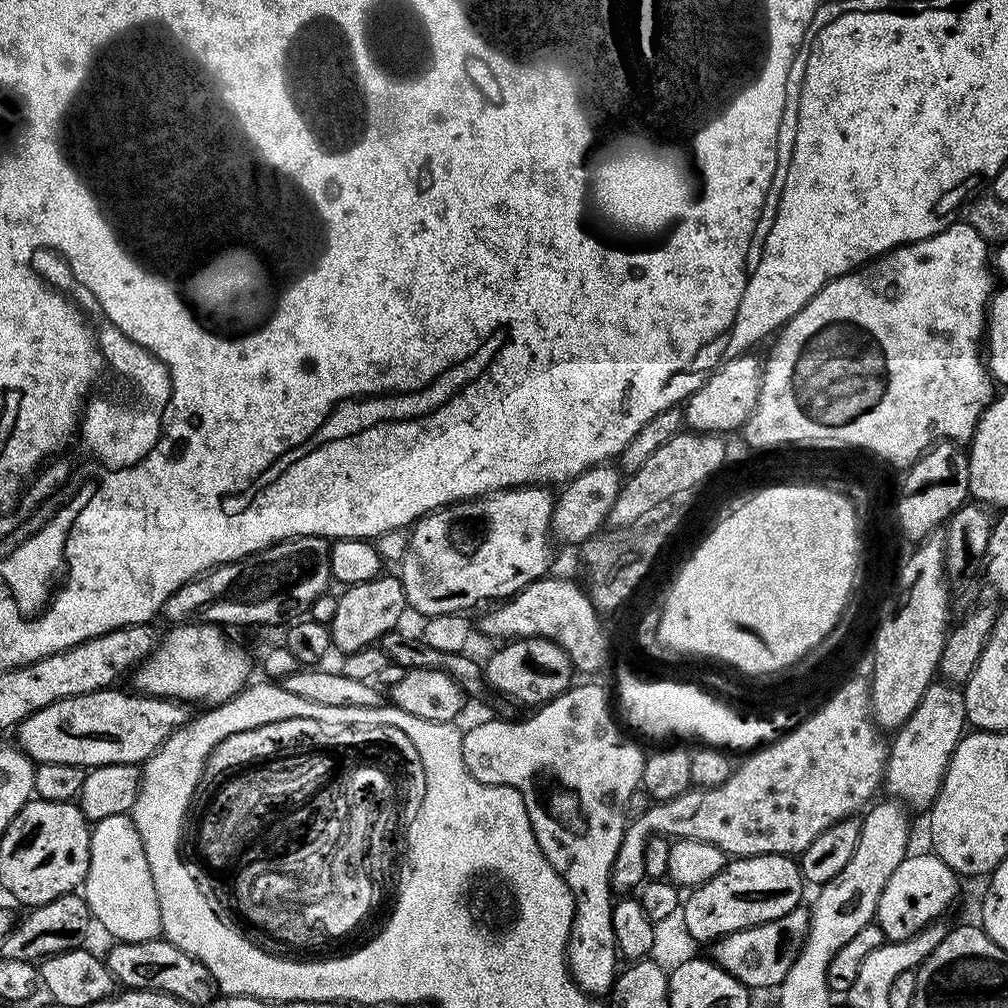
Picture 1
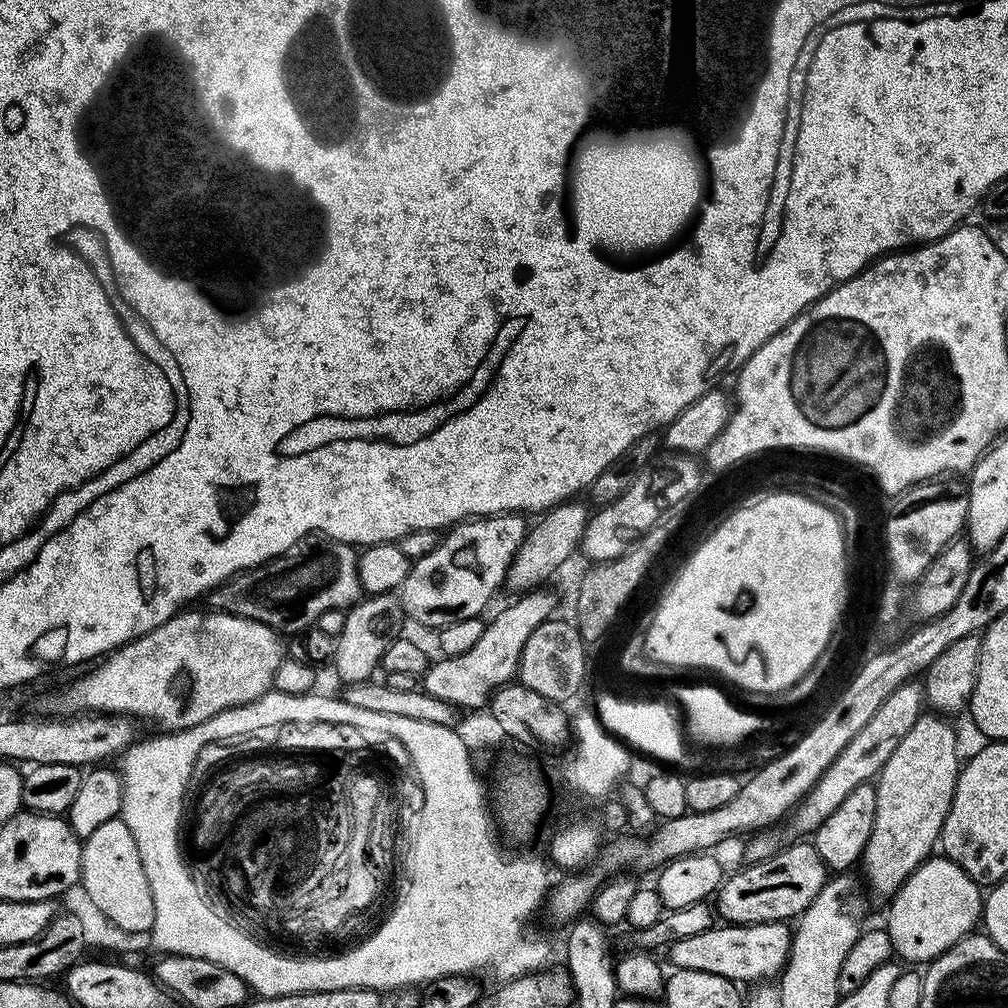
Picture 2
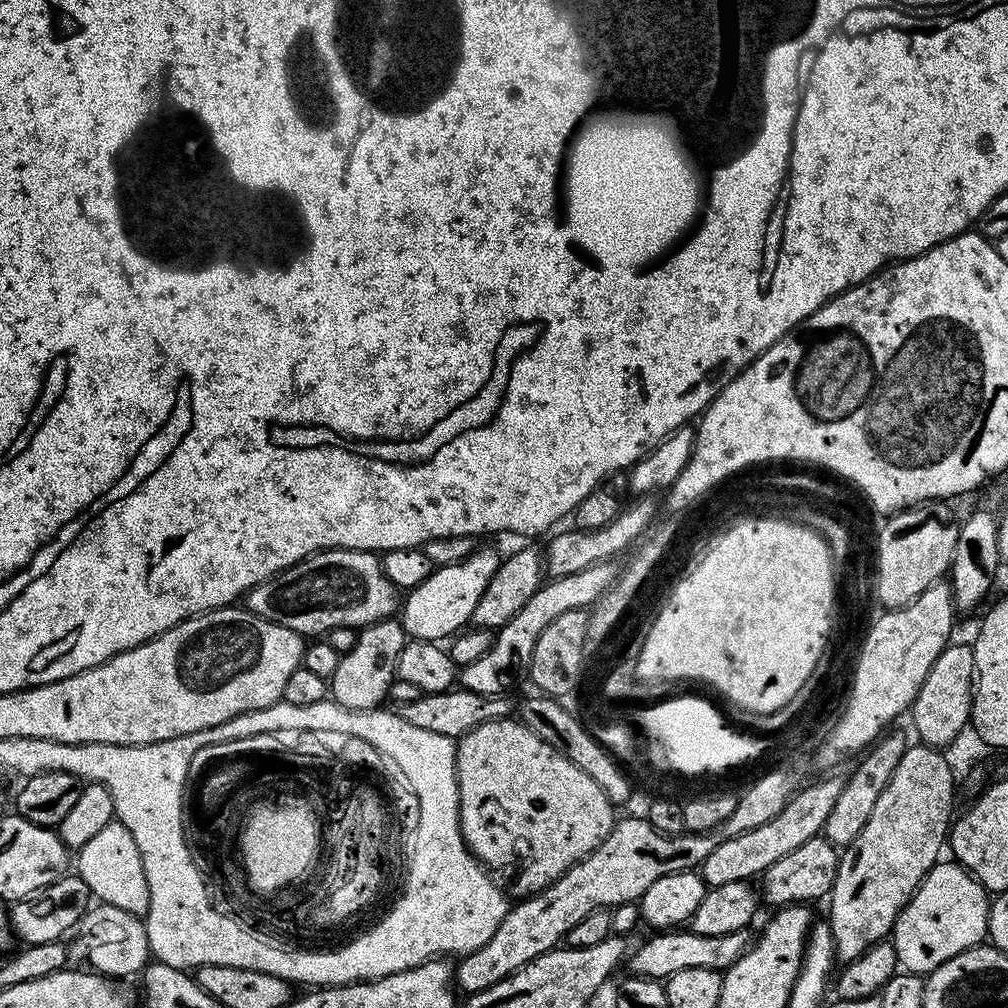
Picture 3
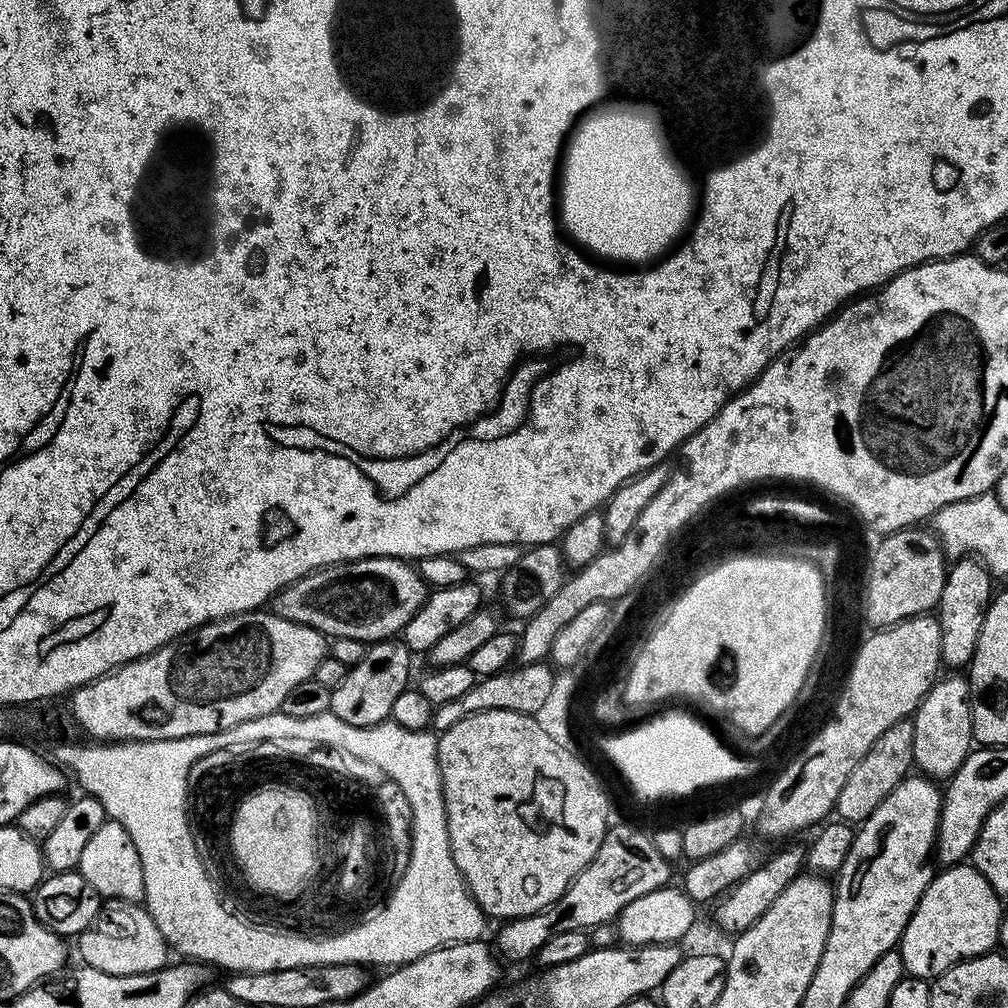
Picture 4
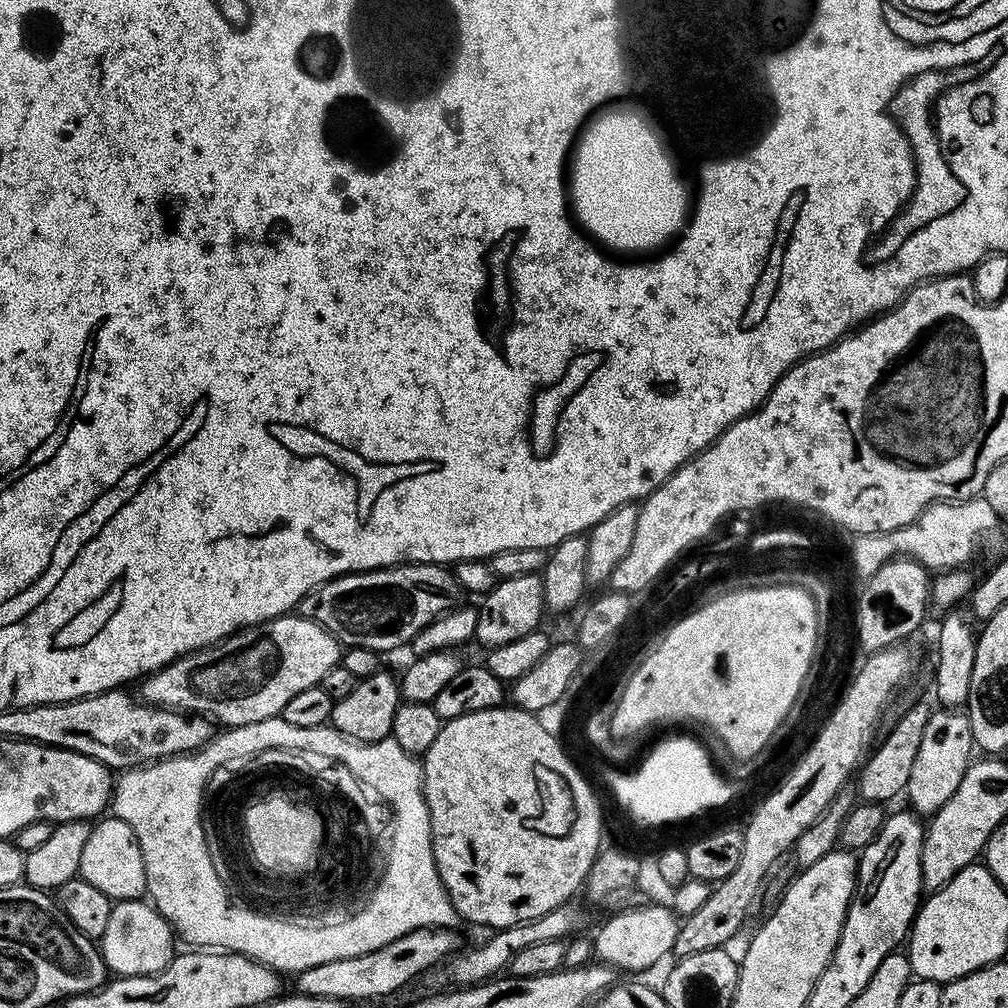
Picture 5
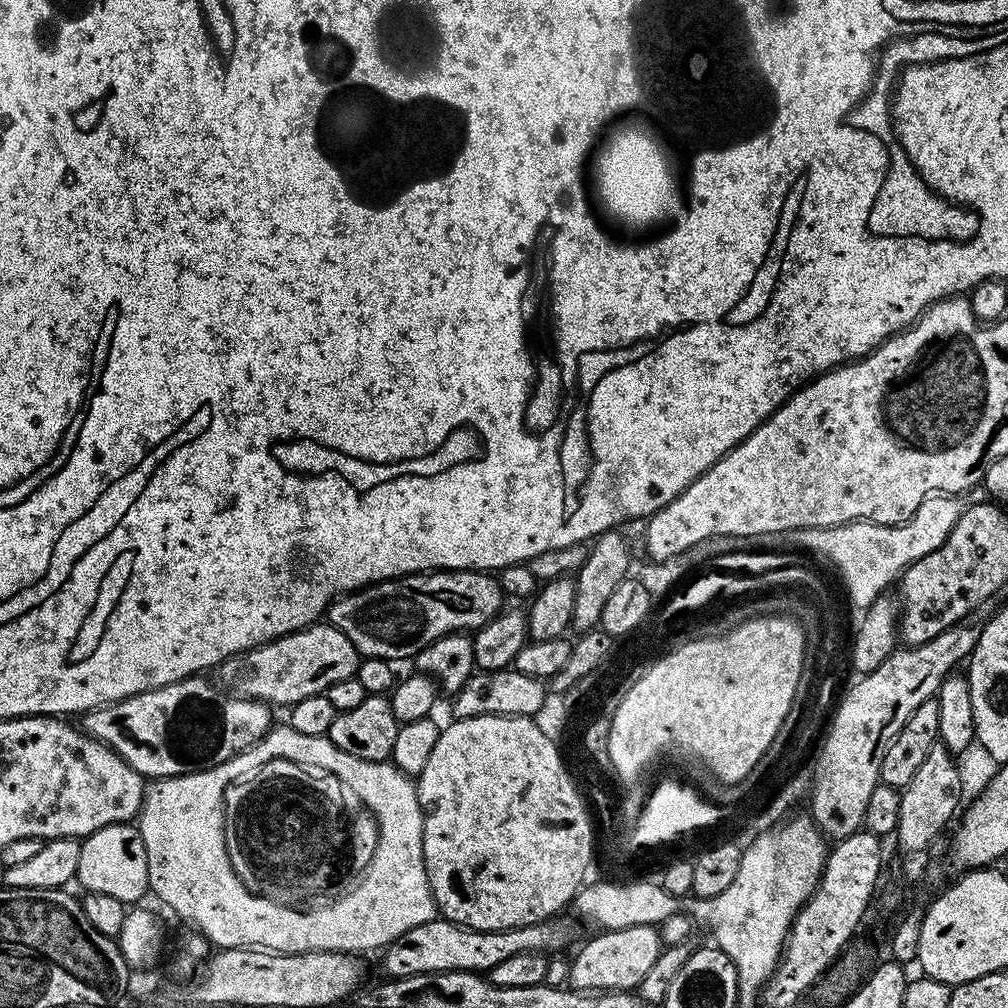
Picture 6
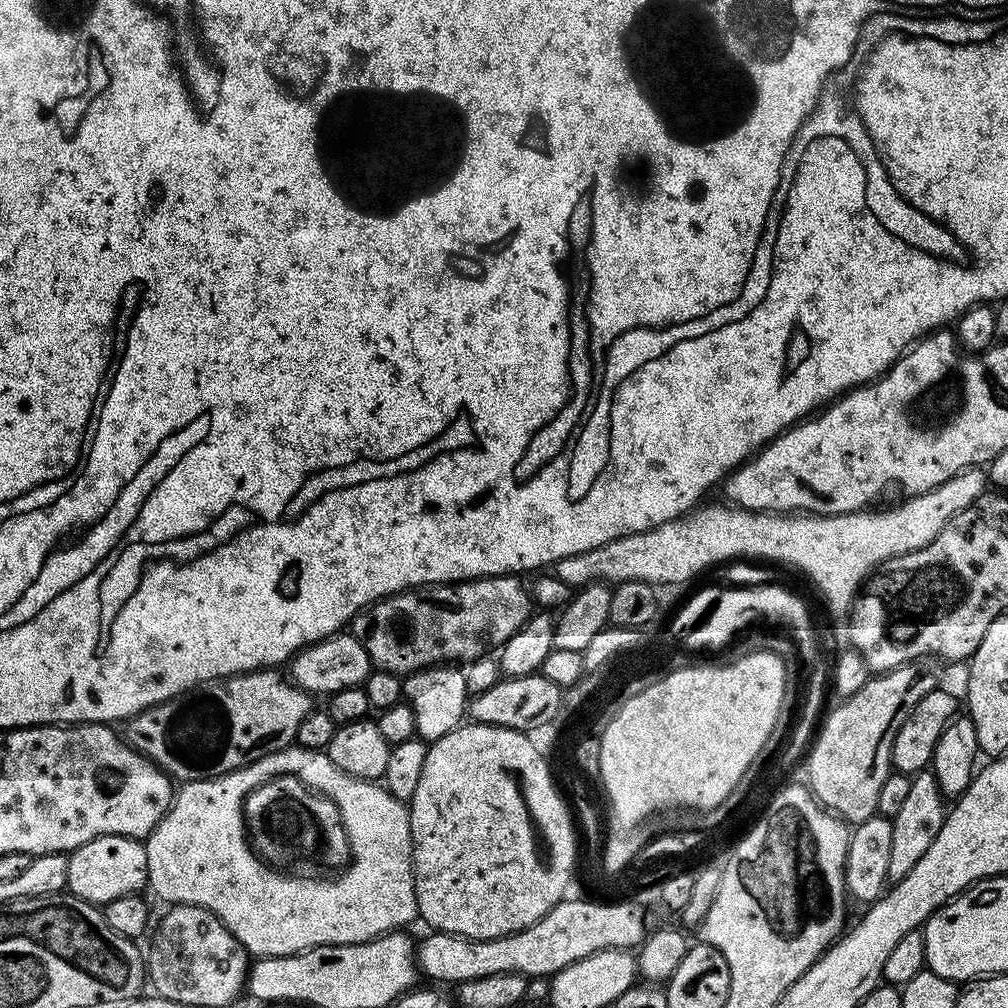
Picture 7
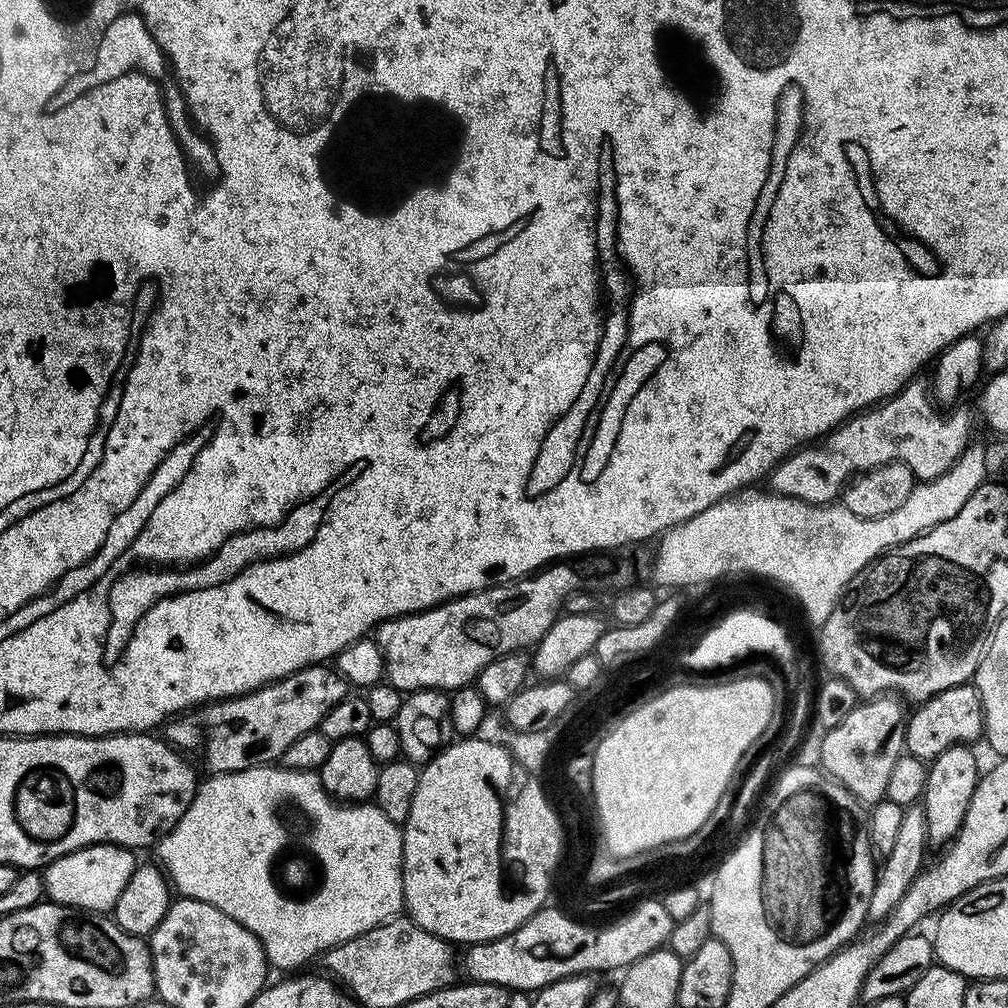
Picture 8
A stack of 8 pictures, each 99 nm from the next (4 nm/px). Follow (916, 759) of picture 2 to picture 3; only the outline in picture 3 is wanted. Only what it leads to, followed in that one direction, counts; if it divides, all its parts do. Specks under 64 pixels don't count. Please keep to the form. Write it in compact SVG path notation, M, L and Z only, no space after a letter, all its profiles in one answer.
M920 742L915 746L909 746L906 754L902 754L902 762L898 762L898 770L894 770L894 778L890 778L890 782L886 786L886 790L882 790L882 795L878 798L874 810L870 813L870 818L866 821L866 826L862 826L862 834L858 834L858 838L854 838L854 842L847 845L840 852L840 865L838 866L838 874L834 878L834 886L830 893L828 904L828 917L826 923L832 929L832 941L836 947L836 960L847 962L858 958L870 946L880 943L891 933L892 927L896 925L896 919L901 910L908 904L908 899L916 892L916 887L926 878L926 874L941 859L940 851L945 851L946 841L950 836L950 825L954 820L954 811L952 812L952 803L956 800L957 781L953 780L950 767L946 764L946 758L943 751L928 747L927 744Z

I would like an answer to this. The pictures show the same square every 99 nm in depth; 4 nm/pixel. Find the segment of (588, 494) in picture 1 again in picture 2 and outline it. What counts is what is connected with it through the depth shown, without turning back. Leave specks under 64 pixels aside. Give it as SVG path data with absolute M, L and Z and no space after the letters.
M565 502L558 504L554 508L547 509L539 517L536 525L527 529L525 538L516 551L516 556L512 559L512 565L508 568L506 577L506 588L512 594L523 594L539 589L580 546L580 539L584 536L584 531L588 525L589 509L584 509L577 502Z

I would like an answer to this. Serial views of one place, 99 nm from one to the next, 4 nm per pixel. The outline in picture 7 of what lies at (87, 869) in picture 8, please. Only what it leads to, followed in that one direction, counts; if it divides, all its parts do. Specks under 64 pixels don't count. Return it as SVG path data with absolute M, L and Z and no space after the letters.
M129 836L94 838L68 856L67 891L86 903L103 906L114 898L131 896L141 891L148 882L144 844Z

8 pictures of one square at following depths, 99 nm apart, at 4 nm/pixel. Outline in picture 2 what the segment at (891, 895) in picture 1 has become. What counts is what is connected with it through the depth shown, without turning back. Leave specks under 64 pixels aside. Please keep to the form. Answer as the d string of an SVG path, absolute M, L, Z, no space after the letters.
M929 858L923 864L910 874L910 878L906 878L906 882L896 891L896 895L891 897L888 908L888 921L886 927L890 938L892 939L892 951L901 961L909 960L909 965L921 966L927 965L946 950L950 950L950 946L954 946L961 938L969 935L973 931L972 928L981 923L982 920L982 888L976 884L966 874L966 870L962 870L962 866L958 866L952 860L947 858Z

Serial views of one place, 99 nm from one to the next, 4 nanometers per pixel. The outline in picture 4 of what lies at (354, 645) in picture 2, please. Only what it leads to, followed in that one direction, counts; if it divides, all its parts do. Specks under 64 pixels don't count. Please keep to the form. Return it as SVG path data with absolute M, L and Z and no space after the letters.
M403 639L381 640L369 647L362 662L348 669L346 678L332 689L330 711L350 726L374 726L391 717L394 701L410 686L408 675L412 672L413 653L408 651Z

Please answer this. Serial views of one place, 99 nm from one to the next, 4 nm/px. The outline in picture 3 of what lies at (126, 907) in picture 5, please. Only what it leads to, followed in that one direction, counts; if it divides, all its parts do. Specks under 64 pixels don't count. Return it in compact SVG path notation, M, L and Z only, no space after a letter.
M93 903L80 918L79 932L80 948L93 964L89 965L105 978L132 976L135 972L136 975L143 973L149 963L148 935L144 929L144 920L126 910L118 910L118 906Z

